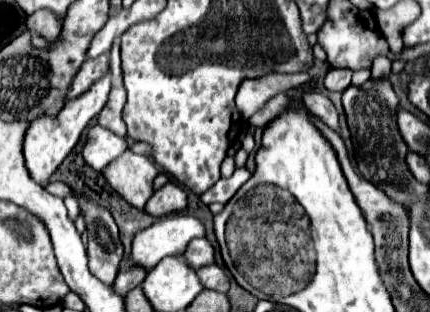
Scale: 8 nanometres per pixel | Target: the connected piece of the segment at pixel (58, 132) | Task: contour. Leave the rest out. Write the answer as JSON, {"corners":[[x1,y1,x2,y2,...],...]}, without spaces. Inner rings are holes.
{"corners":[[107,74,99,80,99,84,95,84,95,88,89,88,89,92,81,94,75,100,67,100,67,104,61,110,61,116,57,116,57,120,41,118,41,120,35,120,33,124,29,124,29,128,25,132,25,140,23,140,23,158,25,158,25,166,29,170,29,176,35,182,39,182,39,184,49,182,53,172,63,164,63,160,77,146,81,132,87,128,89,120,95,118,107,104,109,90,111,90,111,84,109,84,109,74]]}

